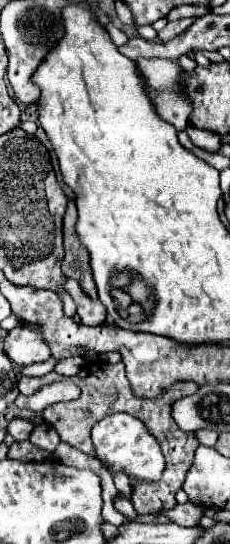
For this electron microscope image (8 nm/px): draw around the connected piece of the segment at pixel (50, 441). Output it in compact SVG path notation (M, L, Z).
M41 424L41 426L37 426L37 428L33 430L29 442L35 444L35 446L39 446L39 448L43 448L43 450L53 452L55 446L59 444L59 434L57 434L57 430L55 430L53 426Z

